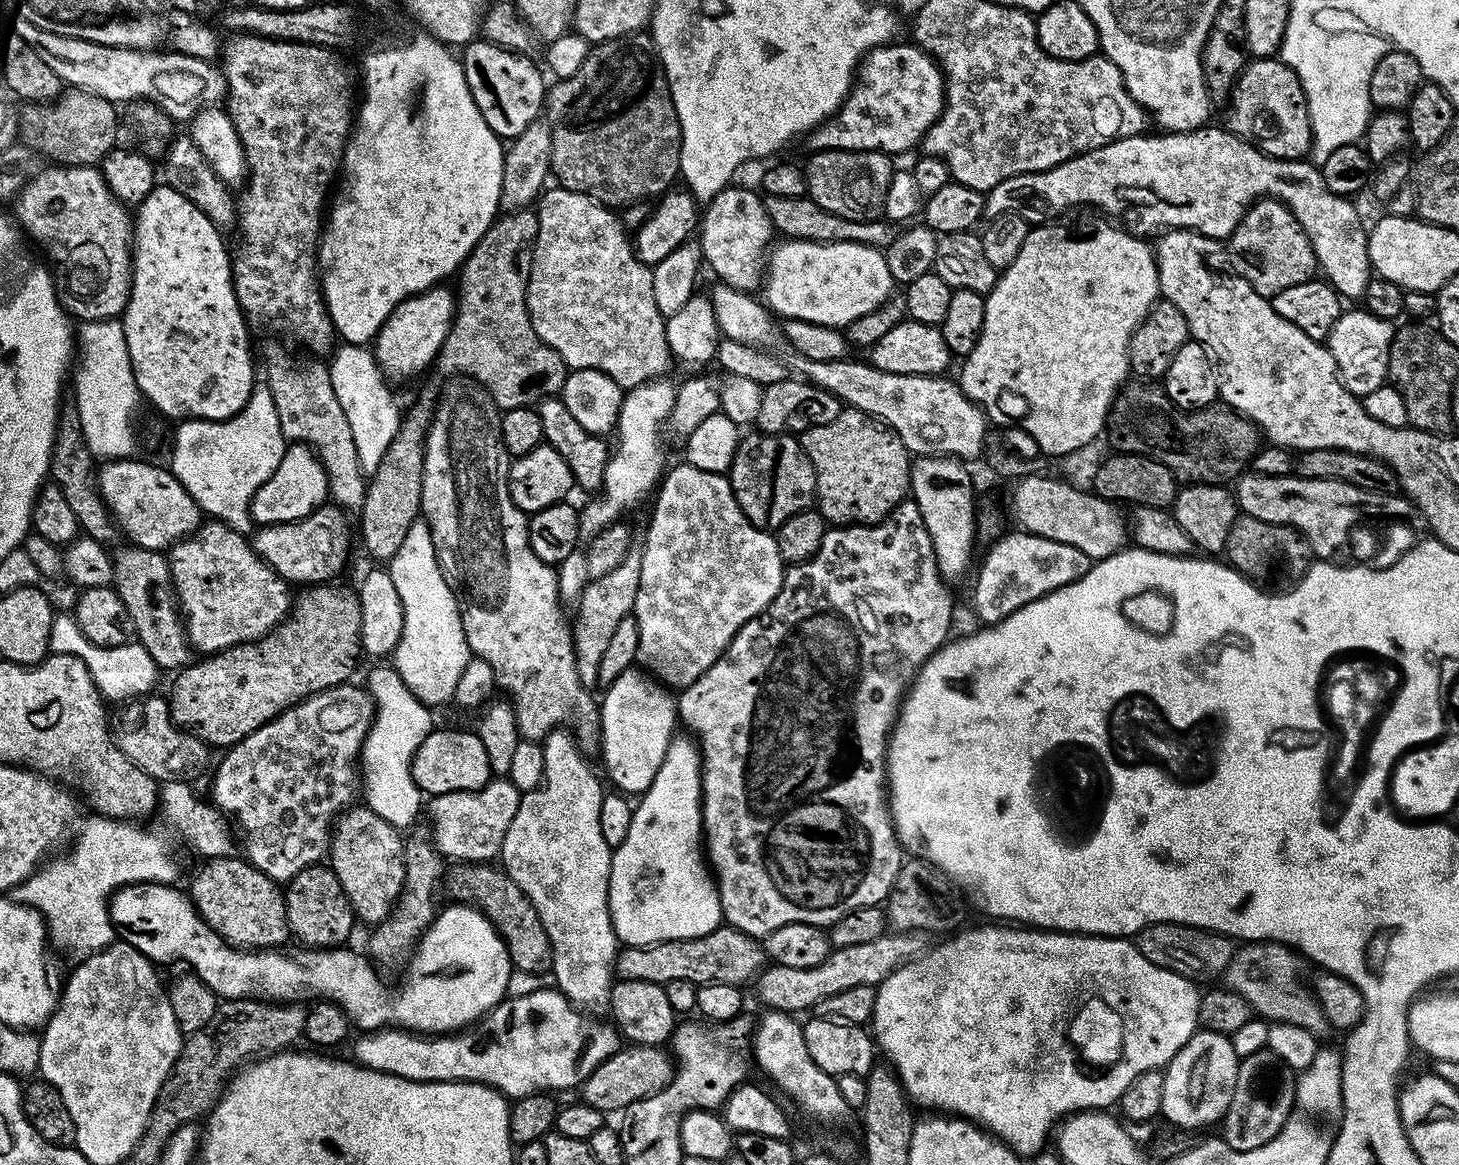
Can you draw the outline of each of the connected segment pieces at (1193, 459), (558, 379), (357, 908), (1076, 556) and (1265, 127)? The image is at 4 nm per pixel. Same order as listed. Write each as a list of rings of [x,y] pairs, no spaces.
[[[1128,382],[1121,387],[1108,411],[1106,437],[1113,453],[1138,454],[1162,462],[1166,470],[1181,485],[1222,484],[1231,485],[1237,478],[1245,475],[1250,461],[1262,447],[1262,433],[1250,420],[1245,420],[1239,412],[1227,406],[1209,406],[1195,410],[1179,408],[1165,394],[1163,387],[1156,382]]]
[[[532,208],[497,215],[459,269],[456,317],[434,361],[437,369],[440,367],[442,371],[449,372],[449,377],[467,378],[483,386],[501,410],[536,406],[547,396],[560,396],[570,371],[558,350],[538,338],[528,313],[528,279],[537,238],[538,218]]]
[[[367,806],[346,808],[336,817],[330,841],[330,866],[338,882],[342,882],[342,890],[350,902],[353,917],[357,921],[365,920],[368,926],[375,926],[381,924],[391,914],[396,899],[404,891],[404,841],[401,829],[390,826],[386,818],[380,818]]]
[[[1023,530],[1015,531],[1009,536],[1008,533],[1001,535],[1000,539],[989,547],[992,549],[985,554],[984,561],[976,572],[976,589],[972,592],[972,604],[976,607],[976,616],[981,620],[981,625],[991,626],[1002,622],[1002,618],[1014,614],[1014,610],[1022,610],[1022,606],[1082,578],[1093,566],[1094,561],[1082,554],[1078,546],[1066,546],[1066,542],[1054,542],[1051,538],[1042,538]]]
[[[1256,58],[1245,64],[1232,86],[1232,94],[1226,101],[1227,108],[1228,113],[1222,120],[1223,127],[1233,132],[1235,136],[1241,136],[1266,155],[1279,160],[1303,160],[1311,153],[1312,127],[1306,106],[1306,94],[1302,90],[1302,82],[1298,82],[1298,74],[1294,74],[1294,70],[1290,70],[1290,66],[1283,64],[1280,59]]]

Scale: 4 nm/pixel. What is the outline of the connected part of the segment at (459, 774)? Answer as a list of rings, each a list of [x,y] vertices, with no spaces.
[[[437,727],[418,746],[412,759],[412,777],[421,793],[429,797],[447,792],[473,792],[488,784],[494,773],[486,758],[486,746],[475,731],[463,732],[460,728]]]

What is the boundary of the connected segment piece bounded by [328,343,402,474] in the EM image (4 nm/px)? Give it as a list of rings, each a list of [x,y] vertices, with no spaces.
[[[341,343],[331,353],[328,373],[334,386],[334,398],[338,398],[338,403],[346,414],[346,422],[350,422],[350,434],[354,434],[354,450],[358,450],[358,462],[365,473],[374,473],[394,434],[398,432],[402,408],[396,405],[396,400],[388,389],[389,381],[381,372],[371,347]]]

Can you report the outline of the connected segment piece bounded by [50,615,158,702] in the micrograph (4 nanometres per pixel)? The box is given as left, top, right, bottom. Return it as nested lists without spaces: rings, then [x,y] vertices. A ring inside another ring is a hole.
[[[57,615],[53,619],[50,630],[50,649],[56,654],[77,656],[88,667],[88,673],[94,678],[101,696],[109,701],[128,702],[133,698],[143,697],[155,689],[152,687],[155,686],[156,675],[158,675],[156,663],[150,658],[150,654],[146,654],[146,650],[139,642],[123,644],[117,648],[99,648],[84,637],[71,615]]]

